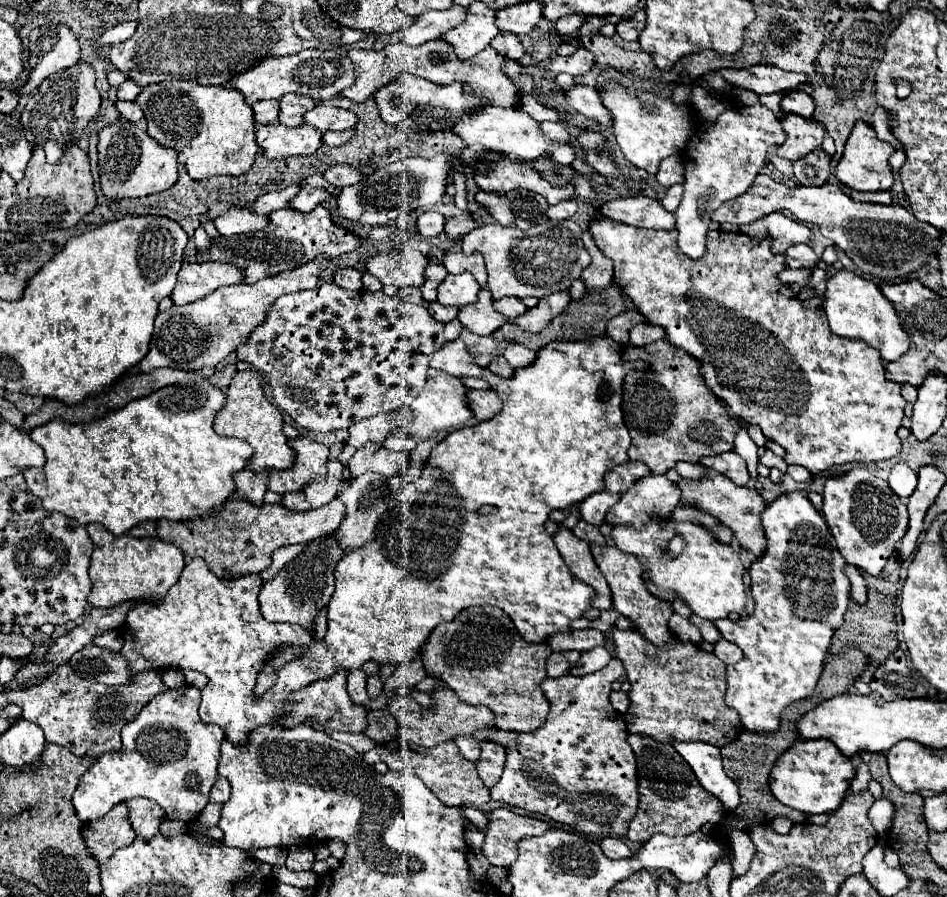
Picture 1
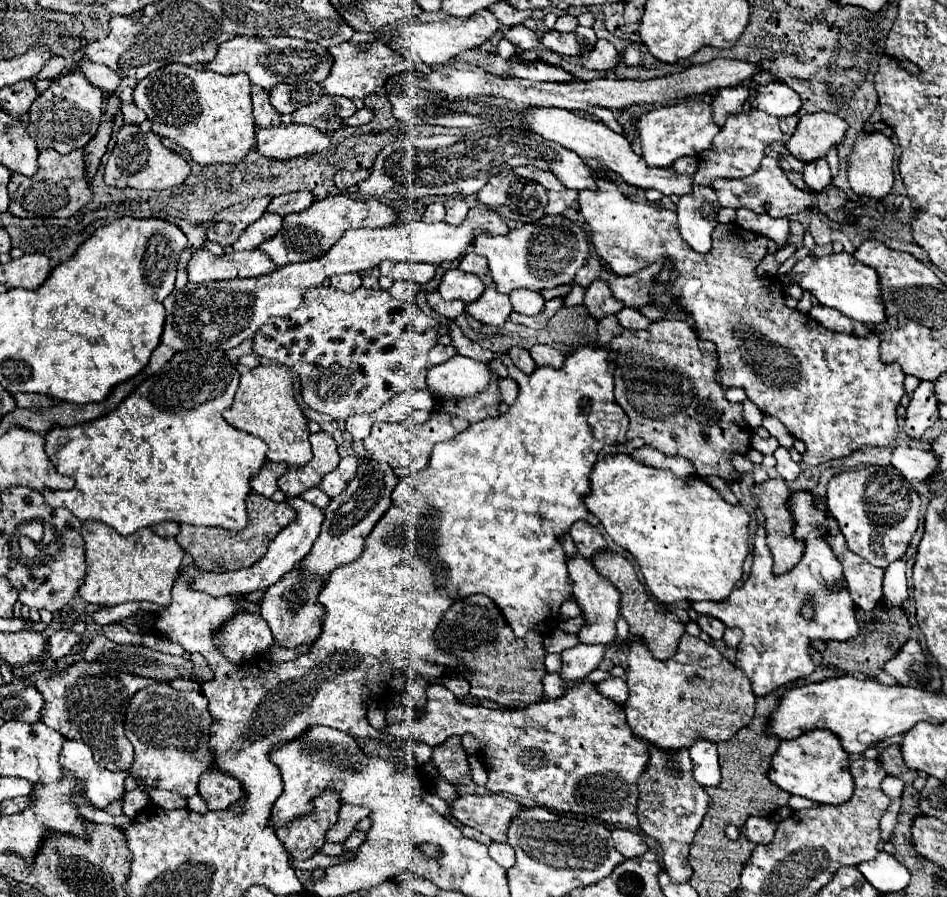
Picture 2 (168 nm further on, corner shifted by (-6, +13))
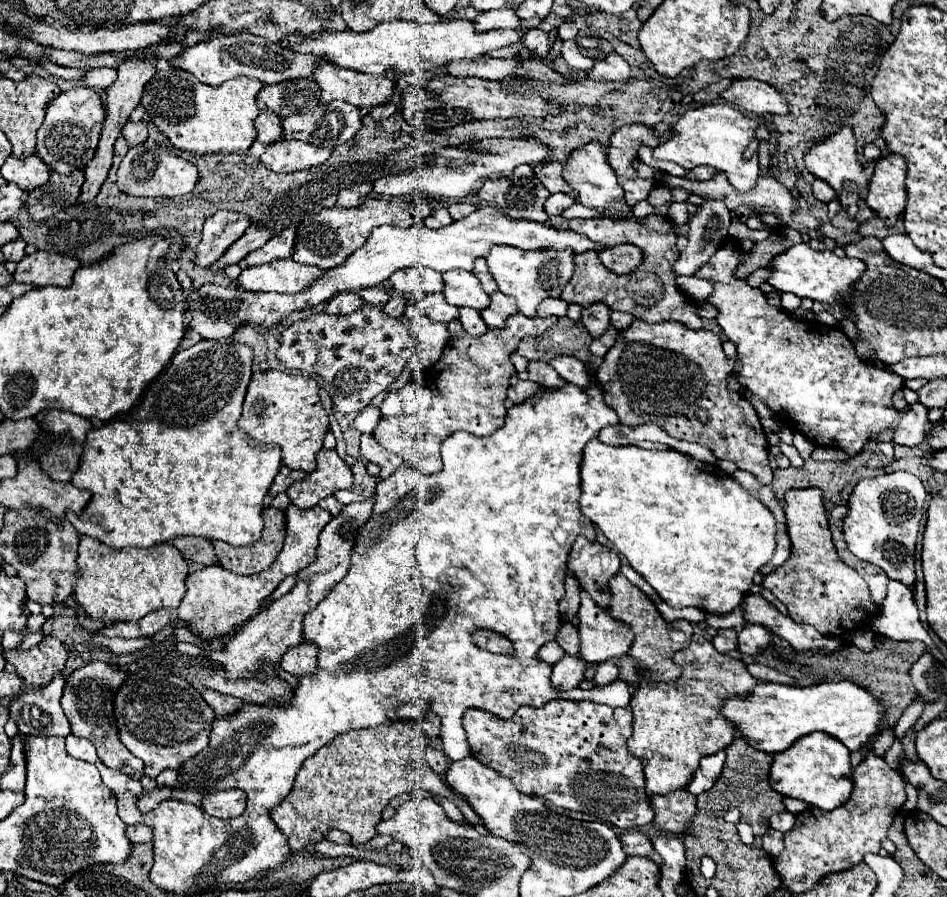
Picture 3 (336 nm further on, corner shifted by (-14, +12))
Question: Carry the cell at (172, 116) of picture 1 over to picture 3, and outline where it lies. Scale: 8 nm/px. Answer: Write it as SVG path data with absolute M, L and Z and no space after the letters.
M158 63L158 71L146 83L142 105L148 109L150 121L170 139L178 151L192 153L194 157L212 153L248 153L256 139L254 119L260 113L256 95L264 85L258 79L236 77L218 87L204 85L168 63Z

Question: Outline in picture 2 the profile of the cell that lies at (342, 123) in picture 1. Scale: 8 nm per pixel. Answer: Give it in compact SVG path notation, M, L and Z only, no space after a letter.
M320 96L318 102L306 104L290 114L292 124L308 124L320 132L334 132L342 128L342 122L356 112L356 106L348 98L340 96Z

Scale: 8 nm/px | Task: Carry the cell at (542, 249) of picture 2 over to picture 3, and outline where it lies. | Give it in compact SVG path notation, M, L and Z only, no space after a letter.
M494 245L494 249L490 249L490 255L486 257L486 263L488 263L492 277L498 283L498 289L504 295L518 299L520 313L524 313L526 317L534 317L536 307L544 297L558 297L562 293L564 285L574 275L574 257L576 257L576 253L572 249L524 251L524 249L512 247L512 245Z

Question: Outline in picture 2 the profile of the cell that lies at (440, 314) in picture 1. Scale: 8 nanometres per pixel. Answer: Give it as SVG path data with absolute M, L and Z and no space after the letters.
M428 292L426 294L426 300L428 300L428 306L438 312L440 316L448 318L448 320L454 320L458 318L462 312L464 312L464 304L458 302L458 300L452 300L452 302L446 302L442 300L442 296L438 296L438 292Z

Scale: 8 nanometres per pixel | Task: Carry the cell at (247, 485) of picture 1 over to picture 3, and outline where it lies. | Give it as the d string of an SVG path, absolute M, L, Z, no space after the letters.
M282 465L280 471L278 471L278 475L276 475L276 479L274 479L274 483L270 485L270 495L276 497L276 495L284 493L292 483L296 483L296 481L300 481L304 477L306 477L304 471L294 471L294 469Z

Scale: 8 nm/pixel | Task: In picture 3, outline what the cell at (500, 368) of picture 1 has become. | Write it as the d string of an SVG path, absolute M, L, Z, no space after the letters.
M530 361L528 363L528 373L530 373L530 379L536 381L538 385L544 385L544 387L564 385L564 379L544 361Z

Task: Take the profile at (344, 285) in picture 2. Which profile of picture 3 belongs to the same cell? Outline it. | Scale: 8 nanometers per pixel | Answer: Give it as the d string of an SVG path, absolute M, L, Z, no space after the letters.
M336 293L326 305L326 313L352 313L360 305L362 299L358 293Z

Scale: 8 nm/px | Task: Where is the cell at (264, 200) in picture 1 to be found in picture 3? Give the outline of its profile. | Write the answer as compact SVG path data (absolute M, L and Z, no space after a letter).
M226 209L218 211L204 223L204 239L196 249L196 263L208 267L214 265L248 227L250 219L242 217L242 213L230 213Z

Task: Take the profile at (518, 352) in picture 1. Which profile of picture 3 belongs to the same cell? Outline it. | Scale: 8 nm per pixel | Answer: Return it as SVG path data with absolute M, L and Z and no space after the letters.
M558 355L558 357L552 357L550 365L556 369L556 373L568 381L568 383L574 383L578 387L588 387L590 383L590 375L586 373L586 365L572 357L572 355Z

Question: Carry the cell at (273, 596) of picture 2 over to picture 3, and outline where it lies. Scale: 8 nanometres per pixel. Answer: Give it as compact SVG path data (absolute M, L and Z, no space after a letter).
M302 641L294 649L286 651L286 657L282 657L280 665L284 671L292 675L304 675L304 673L314 673L316 669L316 651L318 647L312 645L312 641Z

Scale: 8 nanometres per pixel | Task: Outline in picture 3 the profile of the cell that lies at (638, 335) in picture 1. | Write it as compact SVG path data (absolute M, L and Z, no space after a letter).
M612 311L612 313L610 313L610 323L612 323L612 327L616 327L618 331L626 329L632 321L634 321L634 317L632 317L630 313L622 313L622 311Z

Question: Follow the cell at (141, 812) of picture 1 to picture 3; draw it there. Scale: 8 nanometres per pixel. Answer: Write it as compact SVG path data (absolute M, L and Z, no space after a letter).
M92 661L86 663L84 667L76 669L74 673L68 675L66 685L64 685L64 697L62 697L62 709L66 719L70 721L72 727L72 735L76 737L84 737L90 739L96 749L98 749L98 757L116 771L126 773L132 779L140 779L142 773L142 759L134 757L120 741L118 737L118 725L116 725L116 717L114 717L114 699L116 693L122 685L122 681L126 681L128 673L122 671L120 667L106 663L106 661Z

